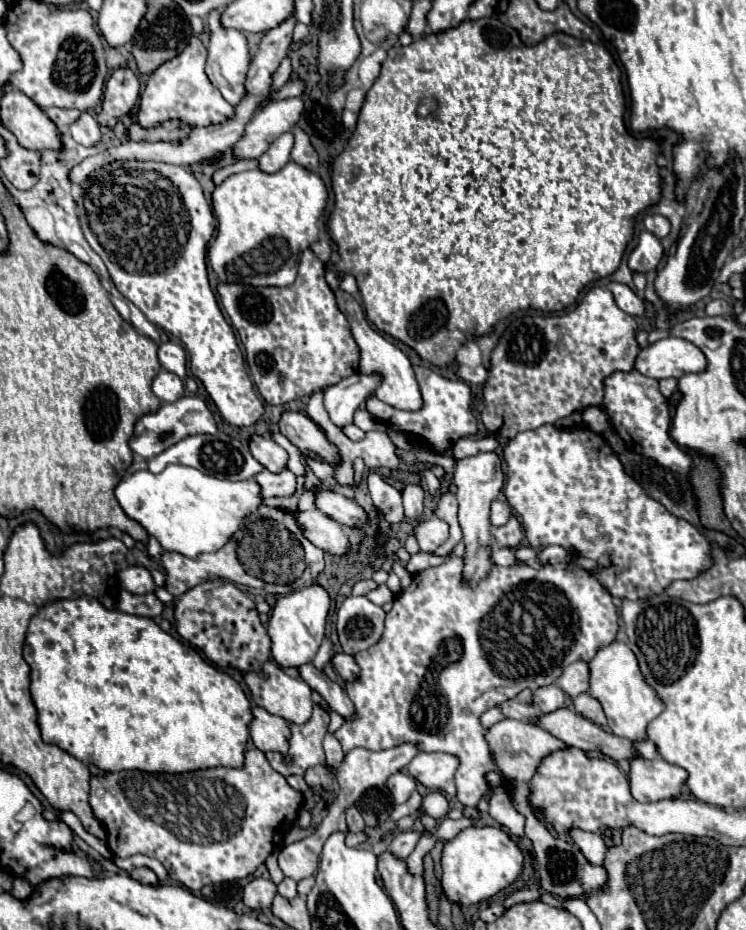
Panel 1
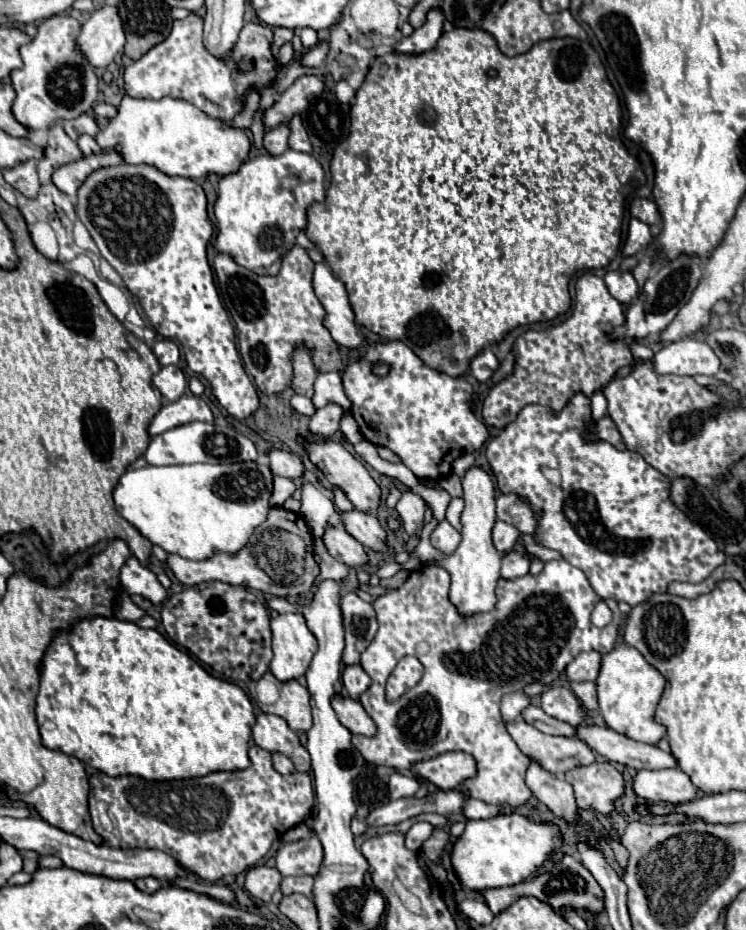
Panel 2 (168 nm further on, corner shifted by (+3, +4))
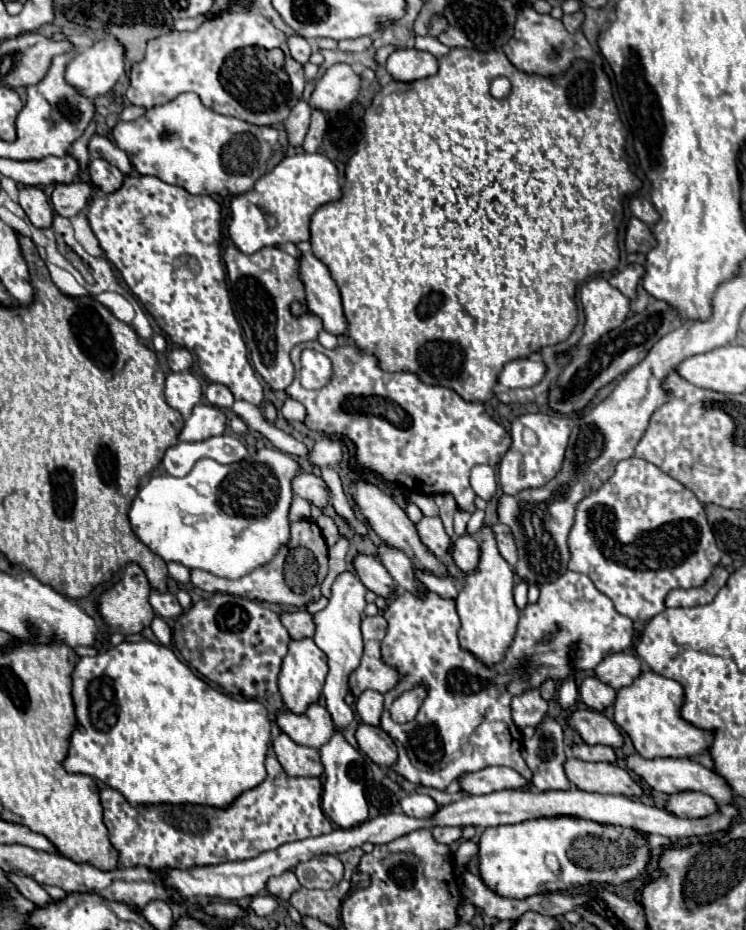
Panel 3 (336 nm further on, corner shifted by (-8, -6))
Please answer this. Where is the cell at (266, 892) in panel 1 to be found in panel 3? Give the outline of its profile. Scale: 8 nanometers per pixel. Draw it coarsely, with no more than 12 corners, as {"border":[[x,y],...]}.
{"border":[[294,872],[270,878],[266,888],[286,902],[300,890]]}

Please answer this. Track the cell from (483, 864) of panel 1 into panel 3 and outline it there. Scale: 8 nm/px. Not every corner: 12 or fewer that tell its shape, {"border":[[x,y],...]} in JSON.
{"border":[[572,816],[490,826],[480,878],[528,898],[642,874],[634,830]]}

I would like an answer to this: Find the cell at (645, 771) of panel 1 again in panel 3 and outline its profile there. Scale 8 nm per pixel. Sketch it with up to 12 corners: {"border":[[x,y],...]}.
{"border":[[672,794],[666,808],[680,818],[702,818],[718,804],[708,794]]}

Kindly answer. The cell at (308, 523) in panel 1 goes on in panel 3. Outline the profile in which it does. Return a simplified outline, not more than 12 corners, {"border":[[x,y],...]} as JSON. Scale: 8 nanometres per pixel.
{"border":[[358,554],[354,570],[376,596],[390,596],[394,580],[374,558]]}

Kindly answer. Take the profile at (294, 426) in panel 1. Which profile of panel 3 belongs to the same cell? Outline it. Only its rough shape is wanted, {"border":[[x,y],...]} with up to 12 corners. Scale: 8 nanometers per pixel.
{"border":[[354,482],[354,502],[388,546],[416,568],[446,576],[410,518],[388,494]]}

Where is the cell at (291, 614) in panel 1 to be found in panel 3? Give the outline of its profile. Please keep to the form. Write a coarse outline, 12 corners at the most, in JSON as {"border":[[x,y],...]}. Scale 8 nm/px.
{"border":[[312,638],[290,640],[280,694],[290,712],[316,702],[328,674]]}

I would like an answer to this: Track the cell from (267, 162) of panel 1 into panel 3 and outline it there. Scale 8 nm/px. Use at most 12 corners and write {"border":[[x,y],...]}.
{"border":[[300,102],[284,120],[290,146],[302,146],[312,108]]}

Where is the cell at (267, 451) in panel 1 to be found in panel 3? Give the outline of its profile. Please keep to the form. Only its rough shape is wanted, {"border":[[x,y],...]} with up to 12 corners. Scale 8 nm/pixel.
{"border":[[310,472],[296,474],[296,496],[324,508],[330,490],[324,480]]}

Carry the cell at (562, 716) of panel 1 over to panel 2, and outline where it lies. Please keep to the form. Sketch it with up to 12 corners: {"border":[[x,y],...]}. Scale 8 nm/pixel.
{"border":[[577,726],[579,738],[633,770],[677,768],[671,752],[607,726]]}

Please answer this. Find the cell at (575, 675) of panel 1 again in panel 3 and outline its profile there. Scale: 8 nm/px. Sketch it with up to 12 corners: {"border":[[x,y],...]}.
{"border":[[618,652],[594,668],[600,682],[620,690],[630,686],[642,664]]}

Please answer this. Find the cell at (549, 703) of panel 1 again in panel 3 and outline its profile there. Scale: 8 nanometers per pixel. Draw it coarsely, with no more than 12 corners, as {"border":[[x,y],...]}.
{"border":[[574,708],[568,726],[586,744],[620,746],[618,728],[600,712]]}

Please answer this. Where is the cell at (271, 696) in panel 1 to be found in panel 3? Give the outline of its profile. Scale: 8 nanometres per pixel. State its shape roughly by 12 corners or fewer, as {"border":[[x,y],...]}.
{"border":[[316,702],[304,714],[286,706],[276,722],[296,744],[324,746],[336,732]]}

